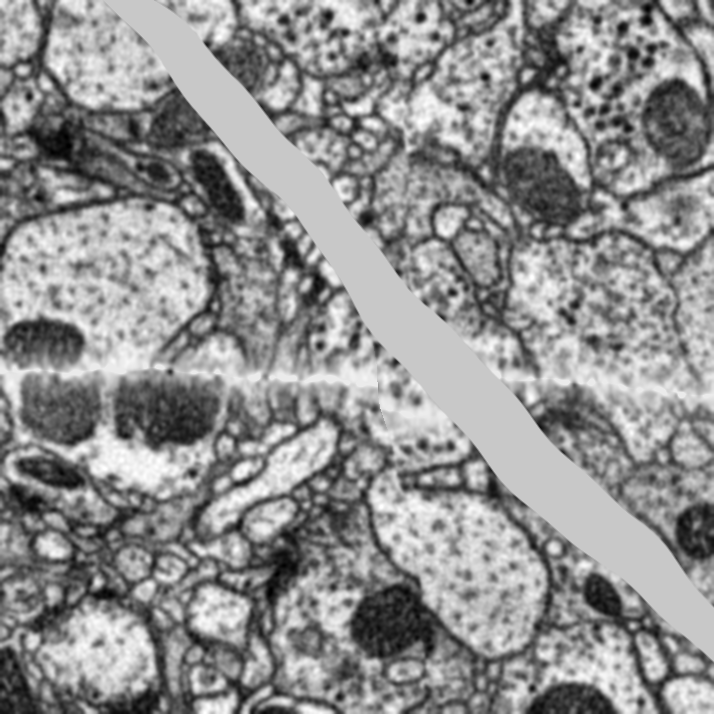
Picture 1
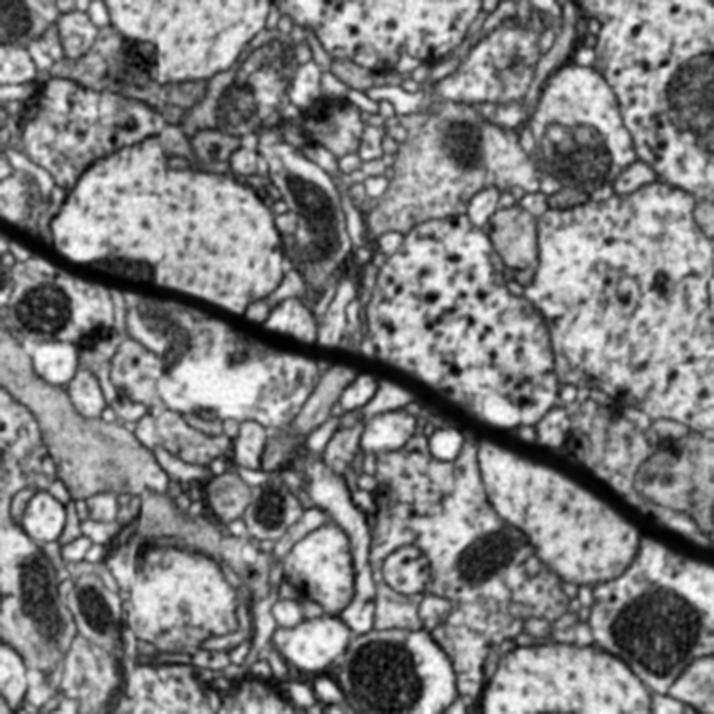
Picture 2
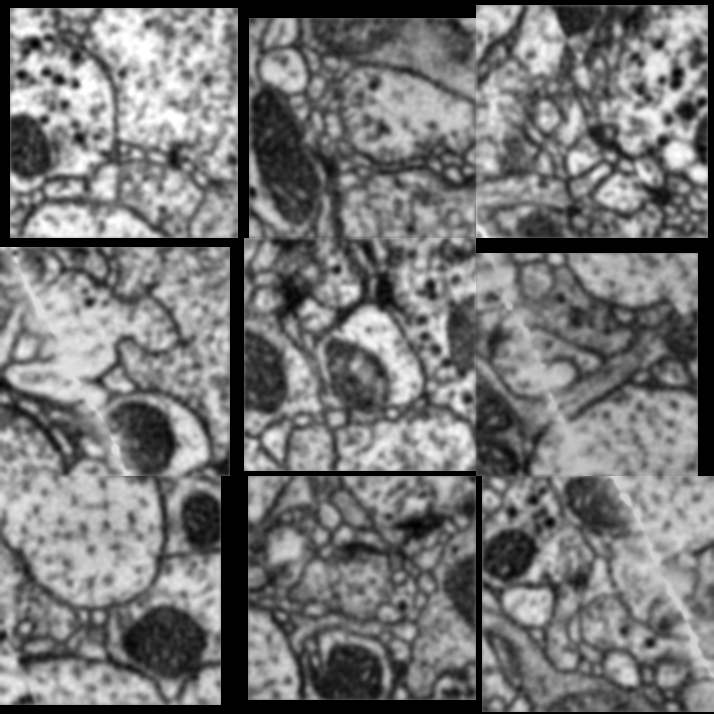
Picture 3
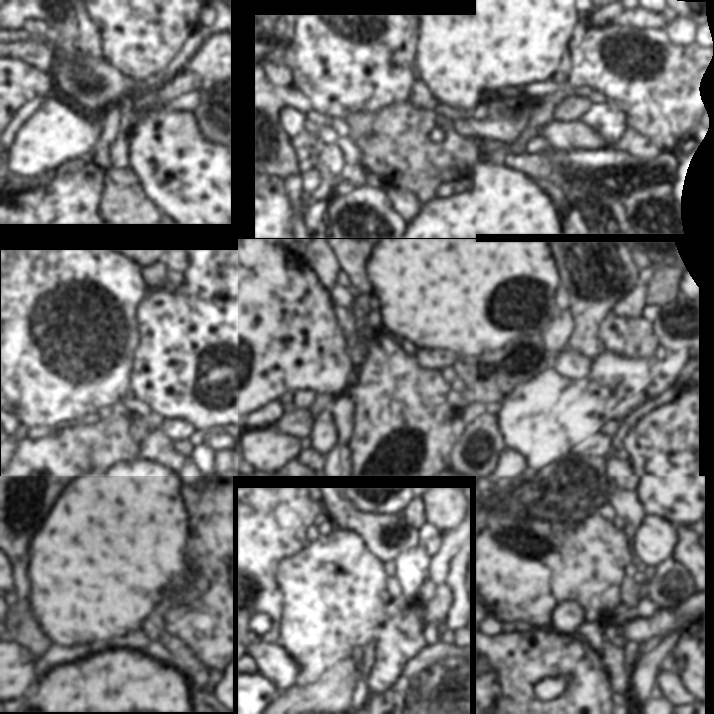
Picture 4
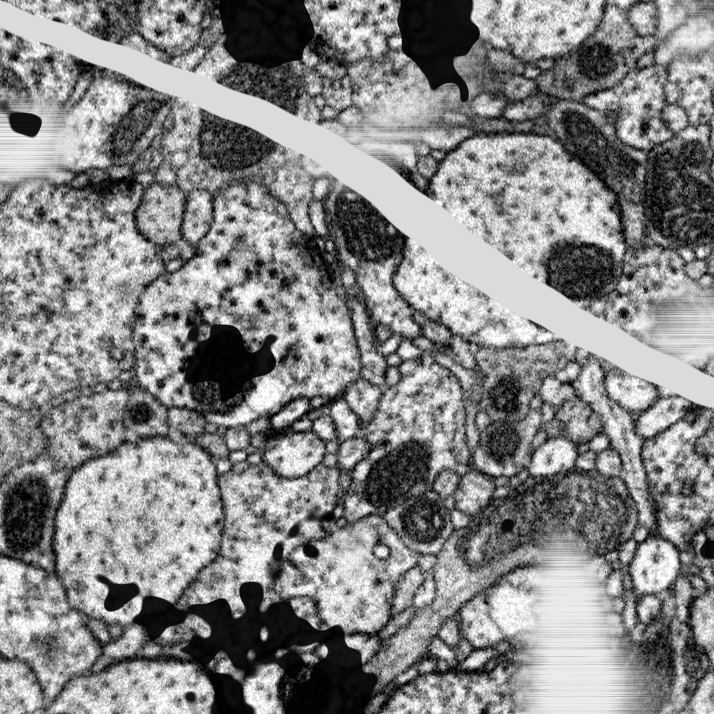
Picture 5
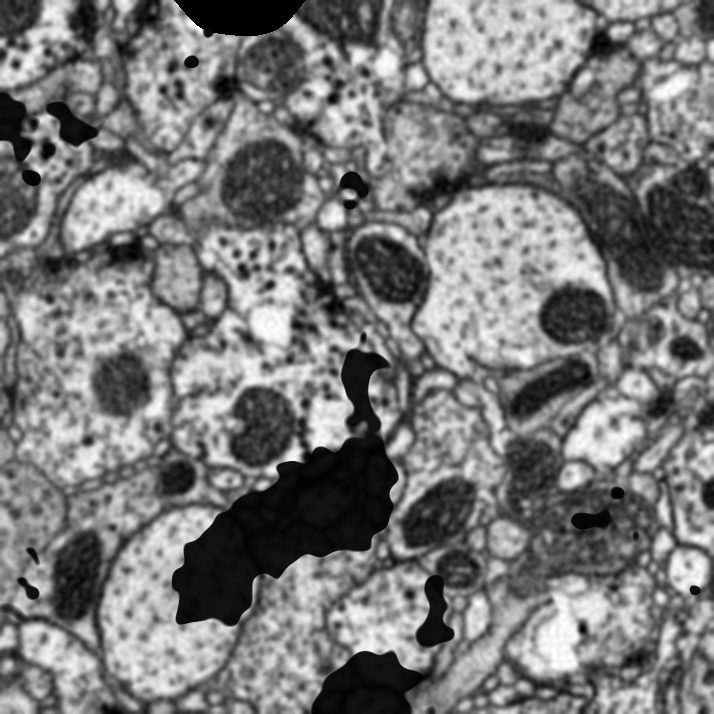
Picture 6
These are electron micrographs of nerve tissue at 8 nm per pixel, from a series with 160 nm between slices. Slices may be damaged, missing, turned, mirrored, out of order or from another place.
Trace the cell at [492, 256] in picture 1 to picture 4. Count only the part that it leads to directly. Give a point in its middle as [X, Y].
[125, 204]

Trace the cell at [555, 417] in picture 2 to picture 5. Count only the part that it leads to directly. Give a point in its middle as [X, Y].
[145, 416]

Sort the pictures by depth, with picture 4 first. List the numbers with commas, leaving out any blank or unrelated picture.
4, 6, 5, 3, 2, 1

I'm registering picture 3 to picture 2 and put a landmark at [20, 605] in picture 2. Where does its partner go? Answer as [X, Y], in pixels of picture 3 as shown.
[254, 152]

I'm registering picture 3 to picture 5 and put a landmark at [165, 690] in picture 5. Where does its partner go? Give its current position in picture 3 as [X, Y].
[56, 686]

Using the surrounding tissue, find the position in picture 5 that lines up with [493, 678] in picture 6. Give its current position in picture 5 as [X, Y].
[439, 639]

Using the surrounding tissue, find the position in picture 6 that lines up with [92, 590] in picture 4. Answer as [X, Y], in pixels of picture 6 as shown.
[153, 660]

